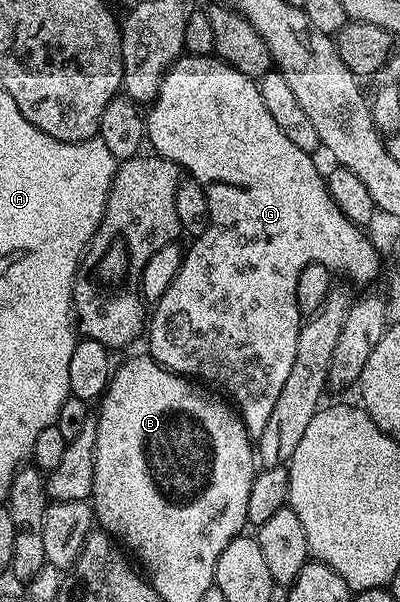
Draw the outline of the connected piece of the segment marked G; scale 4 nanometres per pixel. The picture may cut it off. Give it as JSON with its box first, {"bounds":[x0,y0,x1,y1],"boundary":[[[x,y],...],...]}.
{"bounds":[146,54,380,440],"boundary":[[[193,54],[181,56],[164,74],[158,96],[152,101],[146,110],[146,142],[149,147],[153,146],[155,153],[161,158],[168,158],[181,171],[187,172],[196,179],[198,184],[206,192],[206,200],[210,200],[210,228],[201,238],[191,239],[189,250],[183,251],[180,267],[166,292],[160,298],[155,299],[156,311],[151,311],[150,321],[146,326],[146,339],[148,338],[147,353],[159,366],[173,370],[176,374],[183,374],[189,380],[195,380],[213,391],[219,392],[225,399],[234,403],[240,419],[248,430],[248,437],[258,440],[262,431],[266,428],[266,420],[270,420],[270,412],[278,395],[282,393],[282,387],[286,385],[286,375],[290,372],[290,364],[294,353],[294,338],[292,330],[292,318],[294,319],[294,307],[296,304],[296,289],[298,288],[298,276],[310,264],[322,264],[327,270],[337,275],[345,274],[352,282],[364,286],[372,282],[380,274],[380,254],[376,246],[364,235],[365,231],[351,222],[334,204],[334,200],[328,191],[325,175],[320,174],[316,167],[316,158],[311,154],[302,152],[302,148],[296,147],[286,132],[278,128],[274,116],[266,109],[266,100],[262,100],[262,92],[257,79],[250,76],[242,76],[238,68],[226,64],[222,59],[209,56],[194,56]]]}

